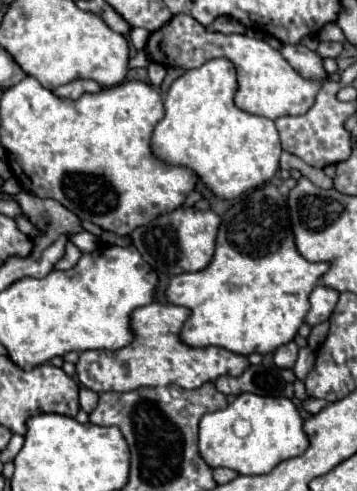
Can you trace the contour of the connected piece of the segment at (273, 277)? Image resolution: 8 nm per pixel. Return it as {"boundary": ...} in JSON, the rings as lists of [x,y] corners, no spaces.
{"boundary":[[[272,183],[262,189],[242,195],[222,217],[222,225],[216,239],[216,253],[212,263],[196,273],[182,273],[170,279],[166,287],[166,299],[172,305],[190,309],[190,317],[180,331],[180,339],[190,347],[222,347],[238,355],[272,353],[276,347],[292,341],[298,327],[304,323],[304,315],[310,309],[308,295],[326,273],[328,263],[306,261],[294,245],[290,233],[290,221],[286,213],[286,195]]]}

